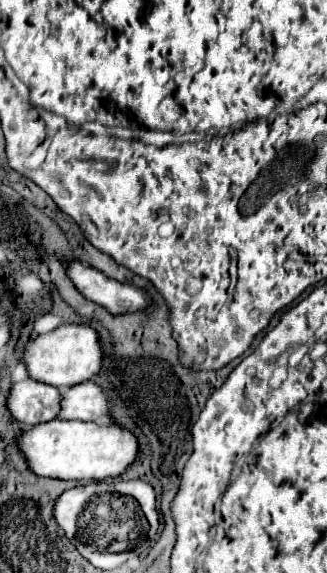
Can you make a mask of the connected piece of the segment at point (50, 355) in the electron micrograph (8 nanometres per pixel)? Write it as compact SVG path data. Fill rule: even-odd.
M60 325L58 329L38 335L24 347L24 365L26 373L46 385L64 389L70 385L78 385L78 381L86 381L98 373L102 365L102 349L98 341L98 333L88 325Z

